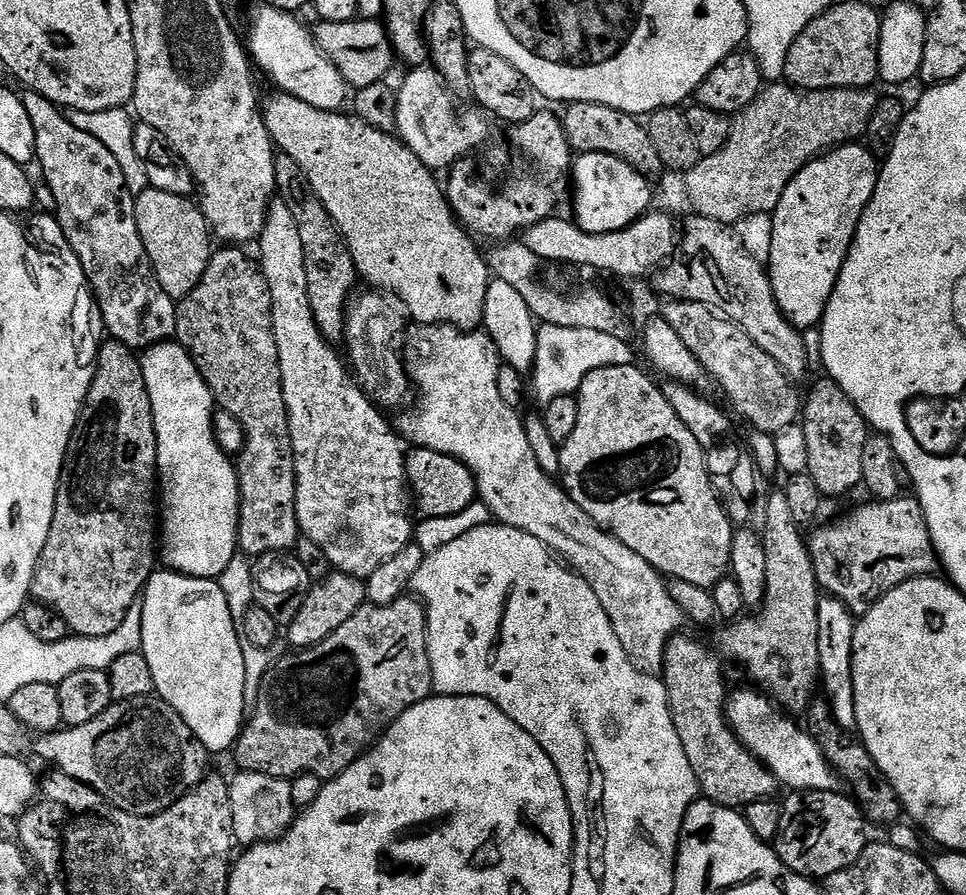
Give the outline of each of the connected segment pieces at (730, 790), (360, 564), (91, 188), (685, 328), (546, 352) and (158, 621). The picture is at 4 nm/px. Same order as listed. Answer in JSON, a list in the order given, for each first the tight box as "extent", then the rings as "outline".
[{"extent":[662,634,778,810],"outline":[[[677,634],[668,643],[662,679],[668,691],[674,730],[678,730],[678,738],[682,738],[682,750],[686,750],[686,758],[690,758],[703,799],[742,810],[750,802],[775,797],[778,785],[772,771],[744,747],[728,722],[724,672],[719,658],[706,645],[684,635]]]},{"extent":[258,198,414,578],"outline":[[[276,198],[269,204],[258,247],[258,263],[264,271],[272,299],[272,329],[274,342],[278,342],[282,394],[290,426],[292,457],[296,460],[298,526],[303,539],[314,542],[314,546],[326,554],[335,571],[367,578],[414,540],[414,501],[408,487],[406,448],[397,429],[388,425],[384,417],[387,415],[369,400],[346,367],[341,353],[339,356],[332,349],[335,347],[318,330],[318,322],[314,322],[306,282],[306,254],[302,250],[298,224],[284,200]]]},{"extent":[23,91,178,350],"outline":[[[25,91],[23,98],[26,111],[30,113],[30,123],[34,125],[36,160],[44,171],[44,180],[56,203],[54,215],[58,227],[63,230],[66,242],[70,242],[74,254],[78,254],[82,262],[88,287],[94,293],[99,319],[101,316],[108,327],[107,335],[133,350],[153,348],[155,344],[171,341],[176,335],[178,304],[168,297],[162,286],[158,286],[158,278],[150,266],[146,246],[142,246],[142,234],[138,234],[134,194],[126,186],[126,174],[122,174],[122,166],[118,166],[114,154],[110,154],[110,150],[106,150],[106,146],[102,146],[98,138],[86,134],[86,130],[78,130],[78,126],[74,126],[74,122],[70,122],[55,104],[36,92]]]},{"extent":[662,300,802,434],"outline":[[[668,300],[665,305],[662,315],[666,322],[694,354],[709,381],[724,391],[727,407],[732,407],[731,411],[740,415],[749,429],[775,434],[801,419],[802,396],[796,393],[797,385],[738,325],[698,302]]]},{"extent":[530,324,633,406],"outline":[[[540,324],[536,333],[538,346],[532,363],[530,379],[537,405],[543,406],[562,398],[579,393],[582,382],[590,370],[602,370],[606,366],[626,366],[633,363],[633,345],[613,335],[599,331],[572,330],[565,327]]]},{"extent":[140,570,246,754],"outline":[[[171,570],[153,572],[142,593],[142,642],[140,647],[146,662],[150,662],[150,674],[154,674],[155,695],[165,700],[180,715],[182,722],[186,722],[186,726],[190,726],[190,730],[194,730],[198,742],[202,742],[202,746],[206,746],[206,750],[210,754],[216,754],[216,752],[231,753],[235,749],[236,739],[240,736],[240,732],[244,729],[246,723],[246,705],[244,703],[246,698],[246,658],[242,654],[242,637],[238,622],[231,616],[226,595],[223,594],[217,581],[183,576],[181,572]]]}]

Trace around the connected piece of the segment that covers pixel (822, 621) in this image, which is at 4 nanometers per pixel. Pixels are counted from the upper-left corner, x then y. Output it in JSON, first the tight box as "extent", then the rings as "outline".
{"extent":[818,595,858,732],"outline":[[[825,595],[818,602],[818,662],[823,699],[827,700],[833,718],[842,730],[856,732],[858,713],[854,710],[854,630],[857,617],[832,596]]]}

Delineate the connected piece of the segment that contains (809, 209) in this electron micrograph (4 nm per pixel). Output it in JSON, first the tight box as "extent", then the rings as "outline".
{"extent":[766,143,880,329],"outline":[[[863,143],[842,144],[811,160],[786,186],[782,202],[771,213],[774,234],[772,253],[766,265],[768,277],[772,279],[774,298],[782,314],[796,328],[815,329],[824,319],[824,311],[834,294],[834,286],[840,277],[842,266],[848,257],[852,239],[856,236],[858,222],[870,202],[880,177],[880,164],[877,157]]]}

